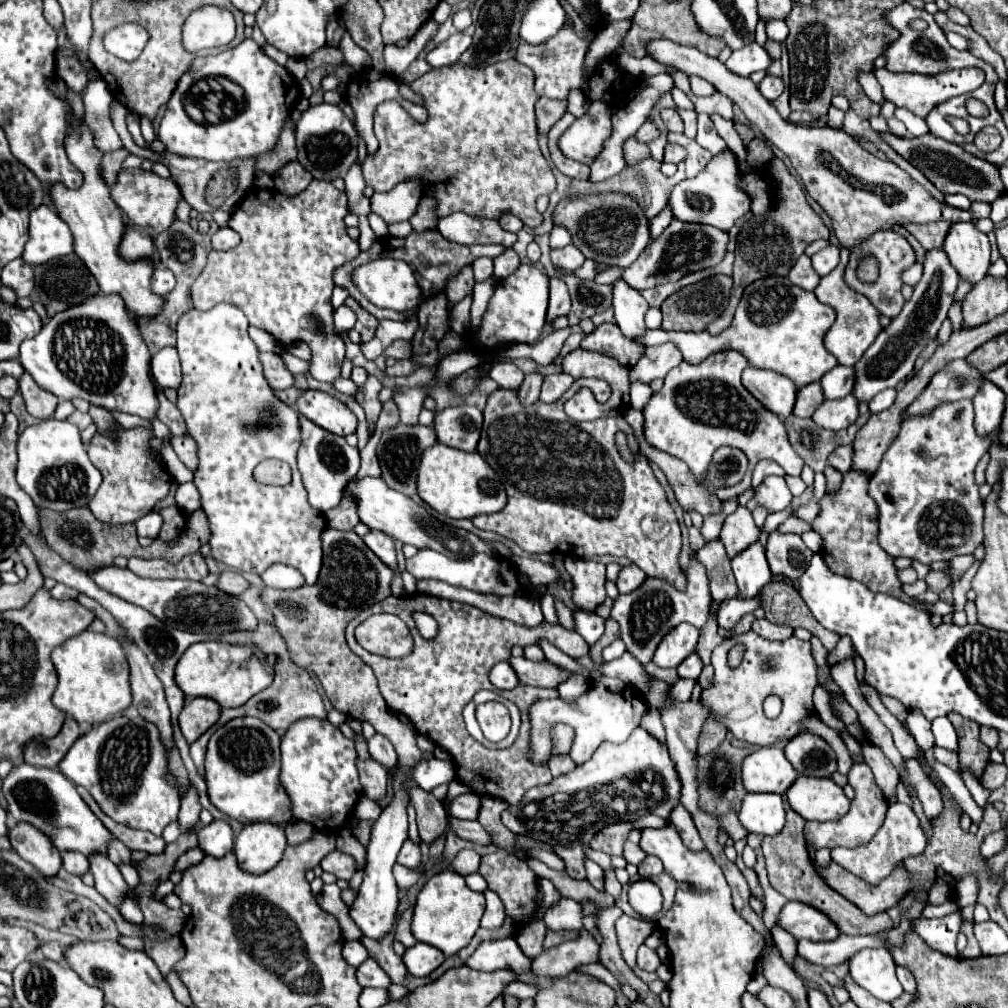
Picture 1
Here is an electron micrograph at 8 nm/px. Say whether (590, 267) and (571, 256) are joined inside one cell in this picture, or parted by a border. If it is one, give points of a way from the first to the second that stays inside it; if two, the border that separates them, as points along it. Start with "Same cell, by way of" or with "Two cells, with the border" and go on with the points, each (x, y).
Two cells, with the border (565, 272), (578, 271), (584, 265), (584, 262), (587, 259)

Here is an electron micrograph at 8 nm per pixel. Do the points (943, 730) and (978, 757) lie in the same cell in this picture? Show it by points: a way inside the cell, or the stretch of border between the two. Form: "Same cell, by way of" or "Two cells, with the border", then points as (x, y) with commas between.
Two cells, with the border (947, 716), (948, 720), (950, 720), (952, 726), (954, 726), (957, 732), (959, 744), (959, 754), (957, 755)

